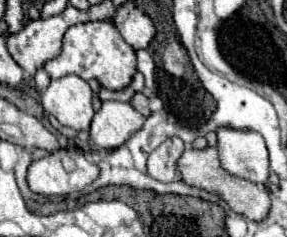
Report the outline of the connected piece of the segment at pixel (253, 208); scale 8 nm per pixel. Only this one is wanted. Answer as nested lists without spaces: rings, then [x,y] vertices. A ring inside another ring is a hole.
[[[207,147],[203,151],[197,151],[197,149],[185,149],[185,153],[181,155],[179,159],[179,173],[181,173],[181,179],[187,183],[187,185],[193,185],[193,187],[199,187],[199,189],[205,189],[209,193],[215,193],[219,195],[235,213],[239,215],[245,215],[247,219],[251,221],[263,221],[267,215],[269,215],[269,209],[271,209],[271,195],[267,191],[265,185],[259,185],[259,183],[251,183],[251,181],[245,181],[241,177],[233,177],[231,173],[225,173],[221,161],[219,161],[219,153],[217,149],[213,147]]]

